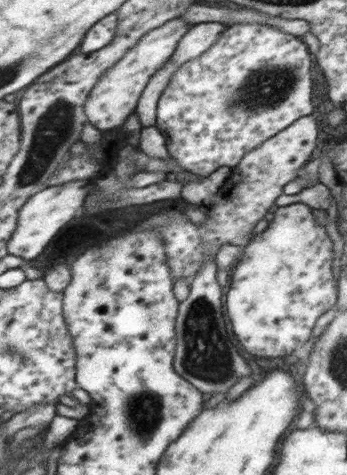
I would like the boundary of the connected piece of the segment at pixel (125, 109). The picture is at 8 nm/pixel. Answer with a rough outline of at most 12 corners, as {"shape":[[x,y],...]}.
{"shape":[[193,25],[150,30],[101,75],[84,104],[100,131],[122,127]]}

